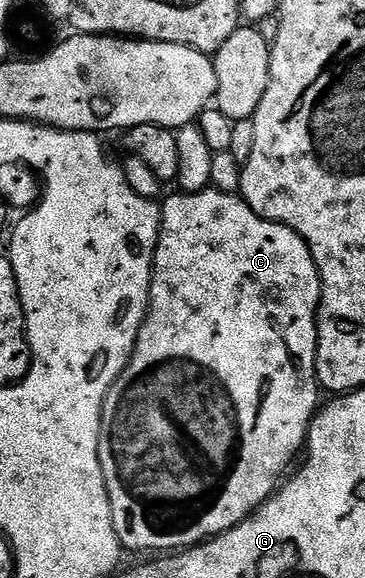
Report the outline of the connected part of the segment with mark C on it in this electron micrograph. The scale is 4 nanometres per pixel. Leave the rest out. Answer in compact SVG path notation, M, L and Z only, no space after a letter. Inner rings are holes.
M209 186L202 192L177 191L175 195L170 197L168 201L165 199L160 204L160 237L156 243L156 253L152 259L152 285L148 291L148 314L144 317L144 324L136 339L136 349L132 351L132 357L126 366L126 370L122 370L122 374L106 394L102 406L102 422L100 423L100 437L98 438L98 458L102 462L102 474L110 498L114 530L125 549L133 548L136 552L152 552L148 554L168 554L173 550L183 550L193 548L196 544L203 544L204 541L211 540L213 536L221 536L224 532L229 532L231 528L242 523L247 516L251 516L256 509L261 508L268 497L277 491L278 485L285 475L283 472L291 466L292 459L296 455L298 455L297 457L301 455L308 439L308 427L312 425L312 417L318 411L316 403L319 402L320 396L322 397L322 389L316 382L316 318L320 306L320 275L318 274L318 266L310 254L310 246L306 246L306 242L298 233L290 230L290 226L254 214L254 210L250 210L248 203L239 194L219 192L216 188Z

